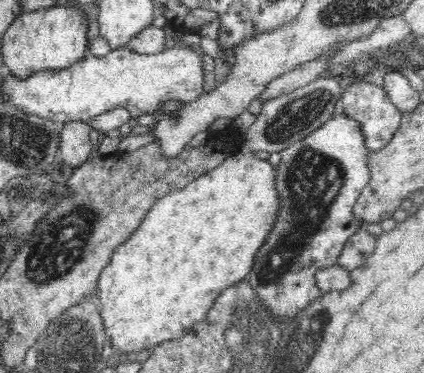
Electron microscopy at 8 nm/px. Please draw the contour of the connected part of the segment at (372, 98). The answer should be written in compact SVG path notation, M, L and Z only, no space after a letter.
M353 76L355 76L355 81L351 81L343 89L343 94L341 94L339 99L338 112L342 113L345 117L351 117L351 119L359 124L367 152L375 152L383 149L393 139L393 134L399 129L401 123L401 112L395 106L395 103L391 101L388 91L383 86L367 81L364 76Z

